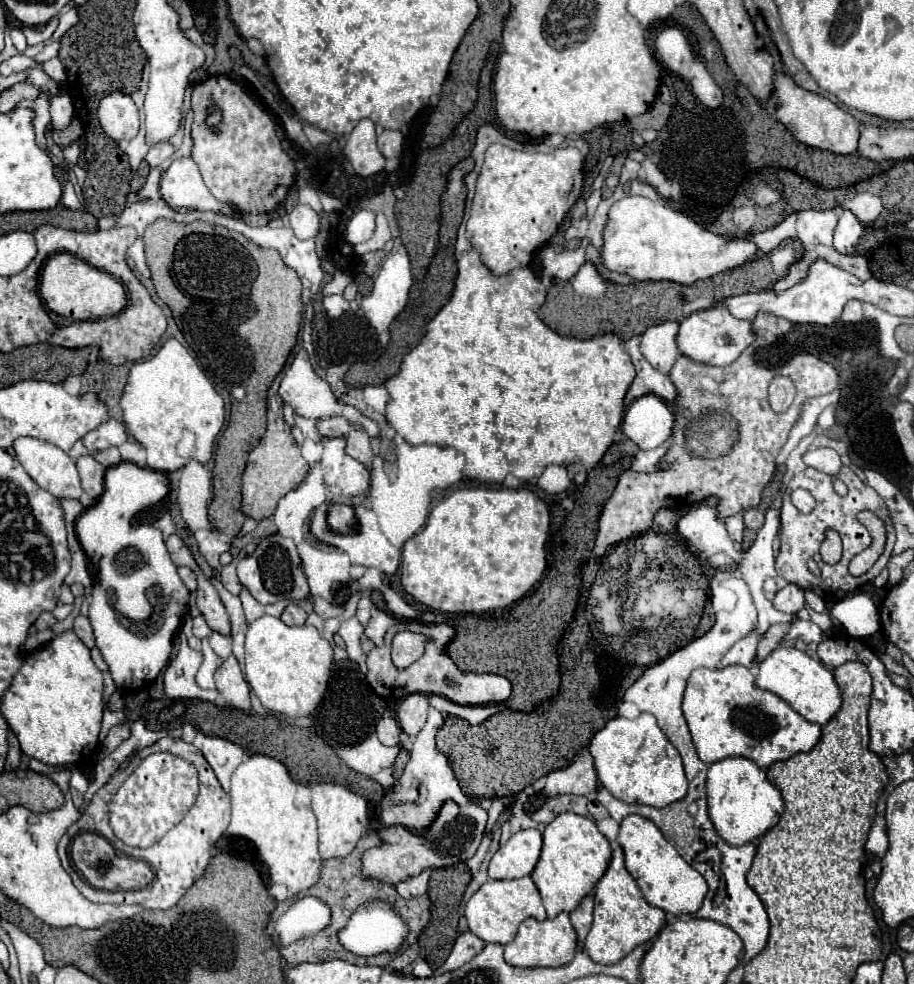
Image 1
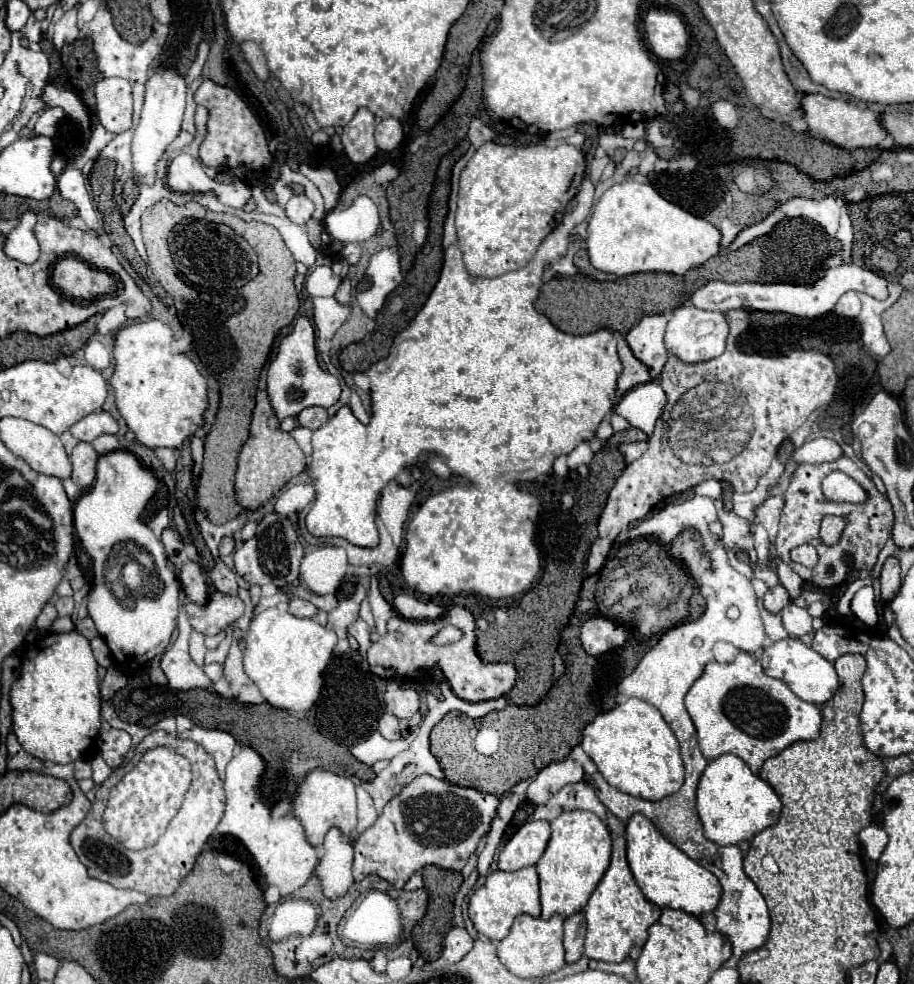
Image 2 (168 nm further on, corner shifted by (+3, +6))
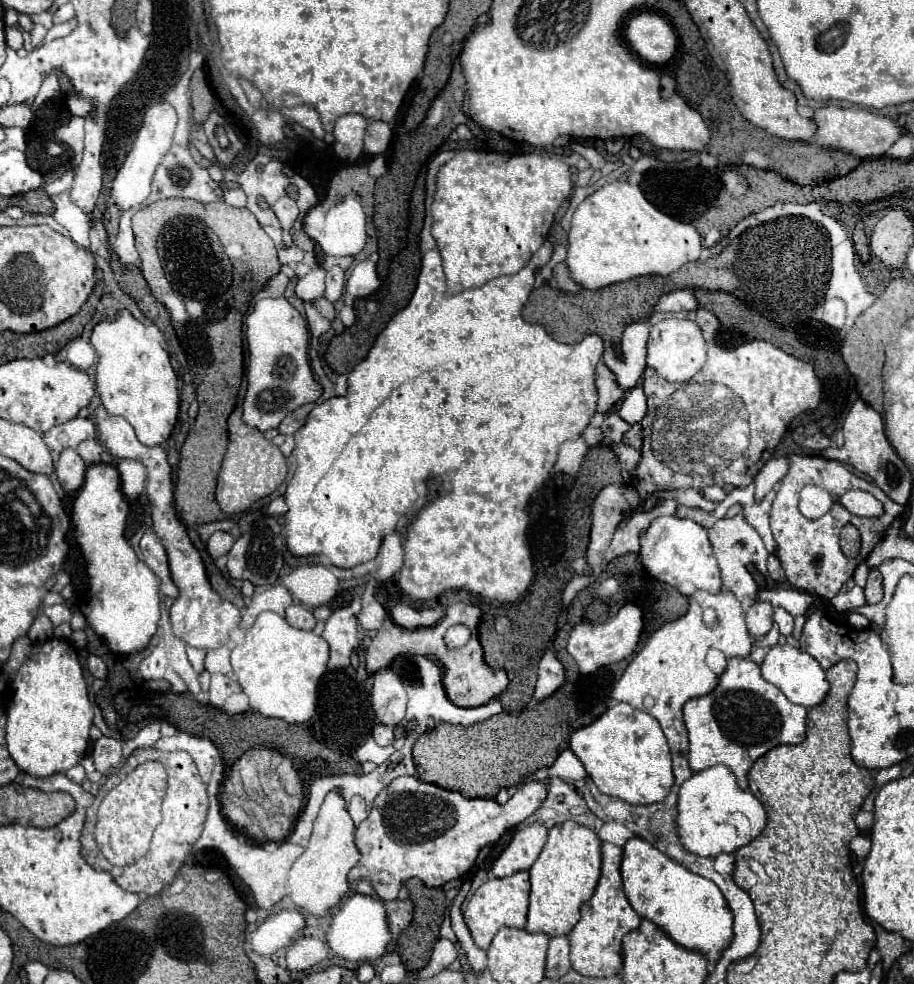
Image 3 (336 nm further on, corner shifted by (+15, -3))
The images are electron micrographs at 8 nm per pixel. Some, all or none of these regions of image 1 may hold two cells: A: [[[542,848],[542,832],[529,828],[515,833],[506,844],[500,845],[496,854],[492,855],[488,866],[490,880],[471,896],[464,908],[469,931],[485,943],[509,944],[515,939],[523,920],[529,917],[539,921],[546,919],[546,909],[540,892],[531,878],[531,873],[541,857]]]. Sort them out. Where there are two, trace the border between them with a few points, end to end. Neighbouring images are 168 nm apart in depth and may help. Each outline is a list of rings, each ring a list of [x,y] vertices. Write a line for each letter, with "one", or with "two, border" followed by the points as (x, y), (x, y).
A: two, border (530, 875), (527, 874), (513, 879), (490, 879)

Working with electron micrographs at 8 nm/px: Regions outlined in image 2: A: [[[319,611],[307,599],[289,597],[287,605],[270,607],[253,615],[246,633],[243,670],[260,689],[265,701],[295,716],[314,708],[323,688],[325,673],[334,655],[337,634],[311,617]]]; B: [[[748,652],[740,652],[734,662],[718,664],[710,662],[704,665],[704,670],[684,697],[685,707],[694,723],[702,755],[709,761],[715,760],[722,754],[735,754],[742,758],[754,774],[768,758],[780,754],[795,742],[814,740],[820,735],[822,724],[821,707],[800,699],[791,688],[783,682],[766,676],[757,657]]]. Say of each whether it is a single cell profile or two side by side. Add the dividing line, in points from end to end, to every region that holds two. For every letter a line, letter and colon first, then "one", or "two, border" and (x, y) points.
A: two, border (285, 607), (298, 617), (310, 618)
B: one

